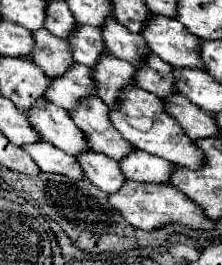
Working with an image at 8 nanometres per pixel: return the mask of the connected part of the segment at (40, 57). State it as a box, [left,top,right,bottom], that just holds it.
[31,29,73,77]

